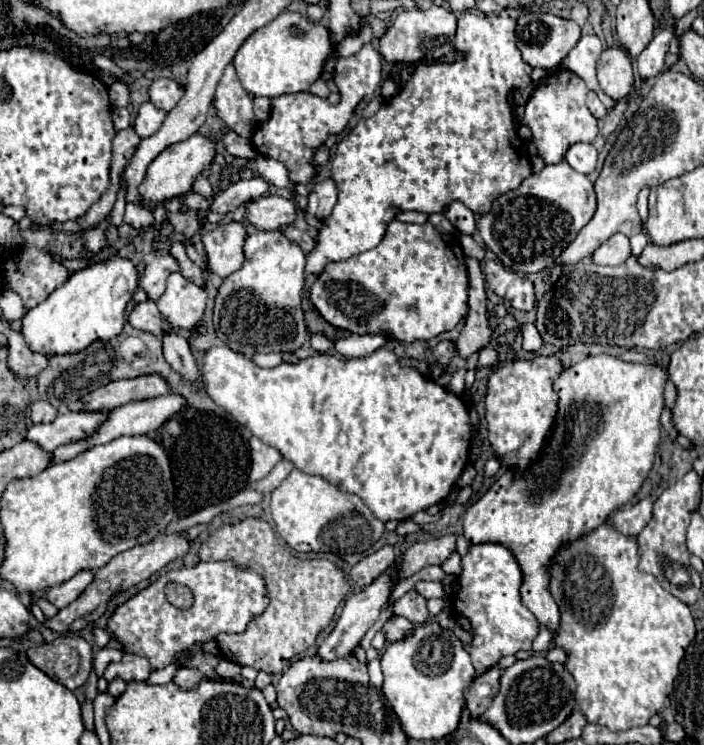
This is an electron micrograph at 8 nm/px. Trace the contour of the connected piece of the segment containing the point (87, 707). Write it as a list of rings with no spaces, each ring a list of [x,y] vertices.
[[[88,698],[82,702],[82,720],[86,728],[94,728],[94,702]]]

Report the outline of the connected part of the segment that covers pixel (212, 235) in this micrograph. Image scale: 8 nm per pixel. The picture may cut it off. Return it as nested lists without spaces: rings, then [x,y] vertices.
[[[238,222],[220,224],[212,232],[204,232],[202,242],[210,270],[220,278],[228,278],[232,272],[236,272],[244,262],[244,240],[246,232],[244,226]]]

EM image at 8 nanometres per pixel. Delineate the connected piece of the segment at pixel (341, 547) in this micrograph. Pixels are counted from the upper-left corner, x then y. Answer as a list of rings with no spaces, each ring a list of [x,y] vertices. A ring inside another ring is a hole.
[[[298,468],[272,492],[270,510],[276,530],[296,552],[332,552],[338,556],[366,552],[384,534],[384,522],[358,496],[342,492],[320,476],[306,474]]]

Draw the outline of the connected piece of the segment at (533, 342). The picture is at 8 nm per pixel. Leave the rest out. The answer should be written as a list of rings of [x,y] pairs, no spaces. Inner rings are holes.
[[[530,322],[522,324],[522,338],[524,338],[522,348],[526,352],[538,352],[542,348],[542,338],[540,338],[538,330],[534,328],[534,324],[530,324]]]

